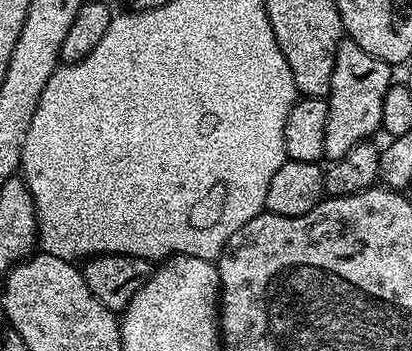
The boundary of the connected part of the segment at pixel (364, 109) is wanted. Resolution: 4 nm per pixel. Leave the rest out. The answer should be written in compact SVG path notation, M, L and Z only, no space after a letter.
M345 38L337 46L337 58L333 66L331 95L326 97L329 118L325 126L325 157L328 161L341 158L353 150L362 140L371 140L374 132L382 129L381 105L385 103L385 94L393 83L392 65L373 58L361 46Z

